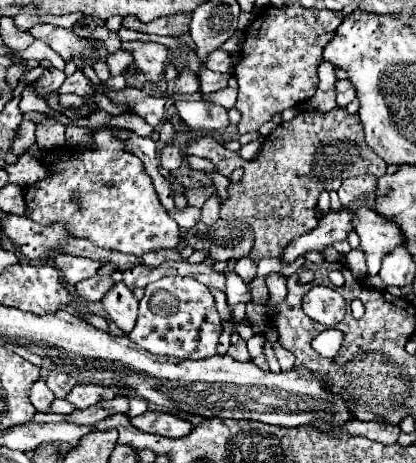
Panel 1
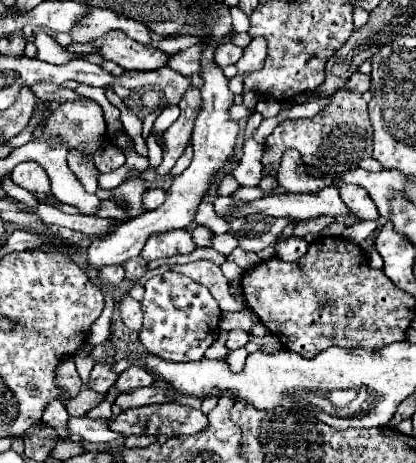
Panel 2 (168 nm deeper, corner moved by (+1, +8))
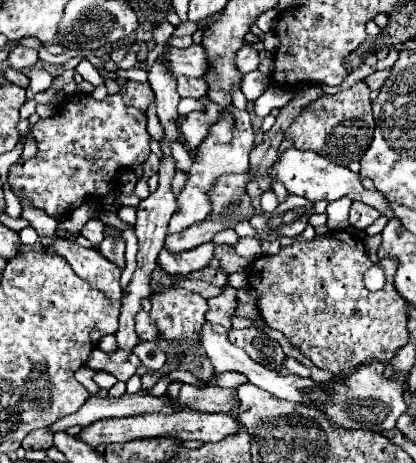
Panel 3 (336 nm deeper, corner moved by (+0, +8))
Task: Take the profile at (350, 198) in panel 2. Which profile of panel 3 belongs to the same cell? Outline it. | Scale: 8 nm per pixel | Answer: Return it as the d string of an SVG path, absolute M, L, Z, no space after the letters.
M353 202L351 210L349 210L349 224L355 226L357 230L365 230L367 226L371 226L381 214L375 208L369 208L365 202Z

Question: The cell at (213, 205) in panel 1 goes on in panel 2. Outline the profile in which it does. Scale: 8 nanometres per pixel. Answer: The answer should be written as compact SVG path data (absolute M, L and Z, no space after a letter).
M230 232L227 233L227 238L225 238L225 235L215 235L214 238L212 238L212 248L214 250L218 250L220 254L230 254L234 248L238 248L240 244L238 244L238 240L234 238L234 235Z

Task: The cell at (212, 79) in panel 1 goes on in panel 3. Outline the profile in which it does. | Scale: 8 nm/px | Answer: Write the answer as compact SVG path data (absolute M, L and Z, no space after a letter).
M233 104L225 106L221 110L219 120L209 128L207 138L195 148L193 152L193 166L189 170L189 178L183 186L183 190L177 196L177 210L171 216L167 234L181 232L189 228L195 222L207 220L211 214L209 208L209 192L213 190L215 180L219 180L225 174L241 174L249 168L249 152L253 148L253 126L251 126L251 114L247 110L237 110Z

